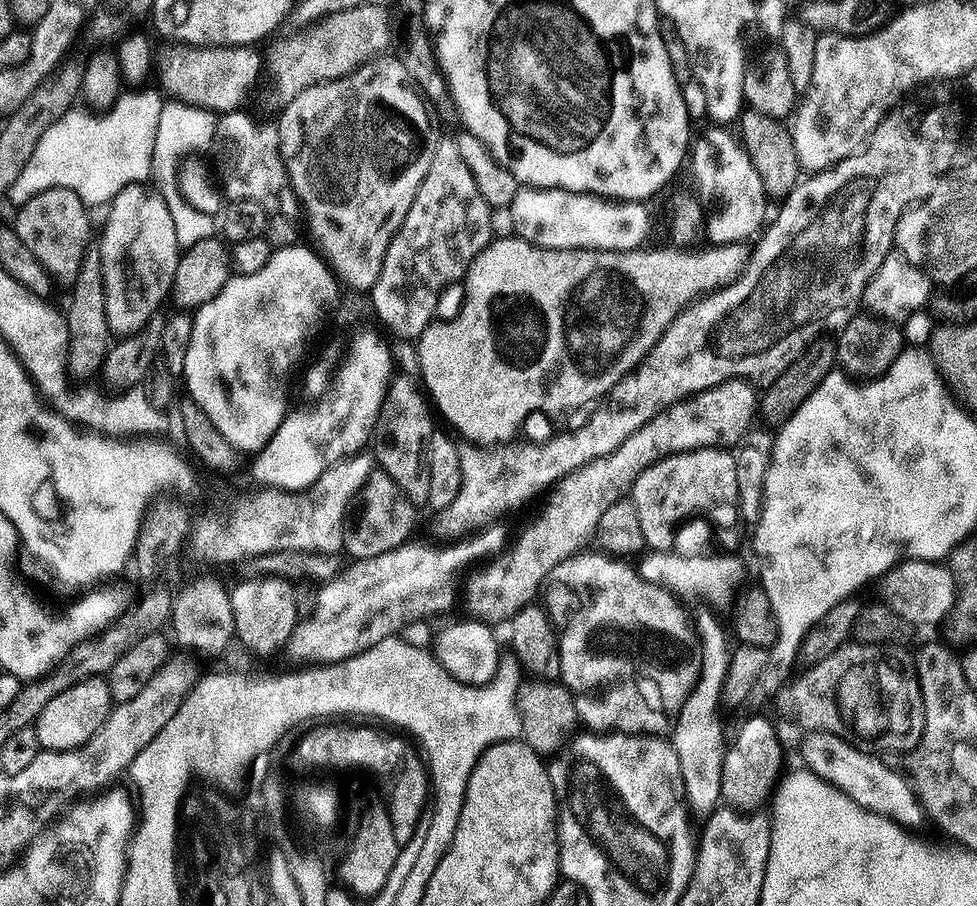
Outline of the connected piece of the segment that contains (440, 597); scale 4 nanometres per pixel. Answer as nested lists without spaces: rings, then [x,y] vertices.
[[[503,523],[489,524],[478,532],[473,532],[461,539],[436,544],[416,544],[409,542],[394,550],[386,550],[386,554],[378,554],[374,558],[352,560],[343,572],[319,585],[317,604],[312,613],[305,615],[293,628],[286,645],[296,662],[315,662],[316,664],[336,664],[350,656],[357,656],[378,642],[403,633],[409,624],[419,620],[427,621],[428,616],[440,616],[451,610],[458,600],[452,597],[452,591],[457,591],[458,581],[473,566],[499,556],[510,540],[510,532],[503,528]]]

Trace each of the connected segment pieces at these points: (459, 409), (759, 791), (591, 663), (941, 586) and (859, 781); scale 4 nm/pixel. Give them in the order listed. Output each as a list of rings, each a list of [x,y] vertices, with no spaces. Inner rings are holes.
[[[513,234],[493,239],[491,244],[483,248],[474,258],[474,262],[468,267],[468,275],[462,281],[464,288],[464,301],[460,304],[456,316],[449,320],[433,319],[426,326],[426,330],[415,341],[416,353],[418,354],[418,376],[434,405],[435,411],[440,412],[456,427],[455,435],[463,438],[467,443],[481,446],[495,446],[501,442],[508,442],[512,436],[524,424],[524,419],[531,412],[568,412],[571,408],[580,408],[583,404],[595,405],[603,401],[609,392],[622,382],[624,376],[629,376],[639,364],[650,354],[650,350],[662,338],[664,331],[678,318],[683,308],[688,307],[693,300],[733,284],[739,278],[748,261],[752,258],[753,249],[747,243],[718,244],[707,246],[708,248],[675,247],[648,248],[641,246],[630,252],[611,252],[610,250],[598,250],[597,248],[575,248],[574,250],[554,250],[534,246],[530,242],[520,239]]]
[[[764,716],[750,717],[749,720],[746,721],[745,724],[741,726],[733,742],[731,739],[730,745],[727,747],[727,750],[725,751],[724,754],[724,765],[722,766],[722,790],[720,791],[723,803],[727,805],[727,807],[738,812],[743,812],[745,814],[751,814],[754,812],[761,811],[761,809],[765,807],[763,804],[766,803],[767,800],[769,803],[770,797],[773,795],[774,789],[777,787],[778,777],[781,775],[781,772],[780,773],[779,772],[780,772],[780,736],[778,733],[776,733],[775,726],[772,725],[771,722],[768,721],[767,718]]]
[[[603,550],[592,551],[578,552],[570,558],[566,558],[566,562],[554,566],[554,570],[549,574],[542,589],[543,603],[546,605],[548,615],[552,618],[552,624],[556,627],[556,637],[560,640],[562,670],[559,679],[564,687],[570,690],[570,694],[576,703],[577,717],[587,729],[603,733],[614,731],[630,732],[641,736],[667,737],[675,729],[676,724],[679,723],[680,711],[691,694],[692,688],[695,687],[696,680],[700,677],[698,656],[694,651],[694,628],[690,623],[690,616],[684,613],[684,608],[680,605],[683,603],[673,593],[666,588],[659,588],[657,584],[651,584],[643,580],[639,571],[633,565],[632,568],[628,565],[631,563],[627,559],[617,558]]]
[[[906,560],[879,577],[880,592],[883,603],[893,608],[906,622],[913,626],[920,624],[943,625],[958,603],[956,579],[943,563],[931,560]]]
[[[812,730],[804,740],[804,760],[807,771],[813,772],[827,784],[832,784],[846,794],[858,806],[889,816],[896,824],[909,830],[916,830],[926,820],[926,813],[916,791],[897,769],[888,767],[879,755],[856,747],[851,740],[834,732]]]

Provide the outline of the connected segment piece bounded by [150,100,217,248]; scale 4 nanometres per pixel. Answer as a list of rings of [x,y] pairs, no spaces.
[[[177,100],[165,101],[163,110],[160,113],[159,118],[158,118],[158,128],[155,131],[154,154],[152,155],[152,158],[151,158],[150,178],[151,178],[151,181],[153,182],[153,185],[155,186],[157,192],[159,192],[160,196],[163,197],[164,201],[167,202],[167,209],[170,210],[172,220],[174,220],[174,230],[176,230],[177,242],[178,242],[179,247],[182,247],[182,248],[188,247],[190,245],[194,245],[195,242],[200,242],[200,241],[204,241],[207,239],[211,239],[216,230],[215,219],[211,215],[208,215],[207,213],[204,213],[204,212],[198,211],[198,210],[194,210],[194,208],[192,206],[190,206],[190,204],[188,202],[186,202],[186,200],[184,198],[181,197],[180,187],[177,184],[177,174],[179,172],[180,161],[182,161],[183,157],[186,156],[188,153],[191,153],[193,150],[200,150],[200,149],[196,149],[196,148],[207,149],[211,145],[211,140],[212,140],[213,133],[215,131],[216,122],[217,122],[217,115],[215,113],[212,113],[211,111],[209,111],[208,108],[196,107],[193,104],[187,104],[184,101],[177,101]]]

